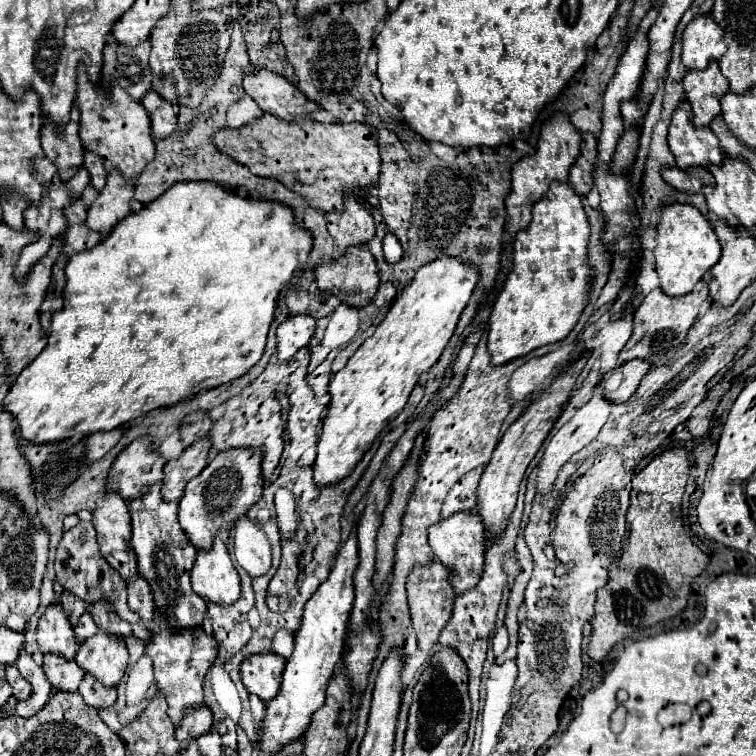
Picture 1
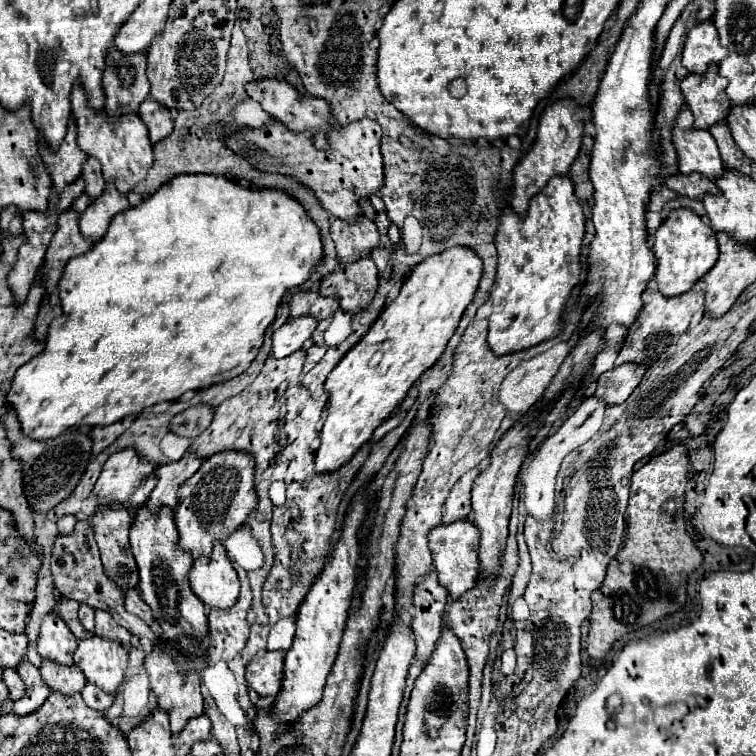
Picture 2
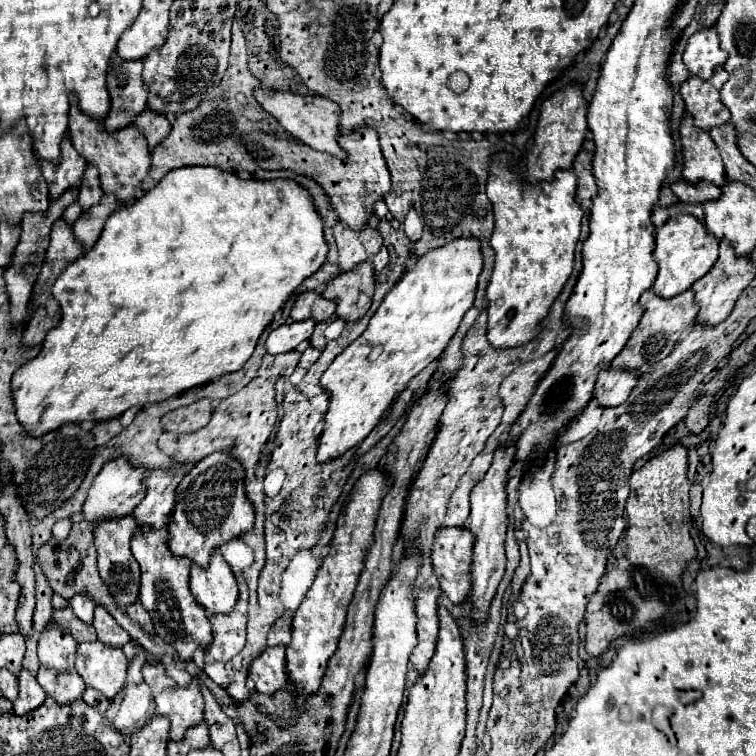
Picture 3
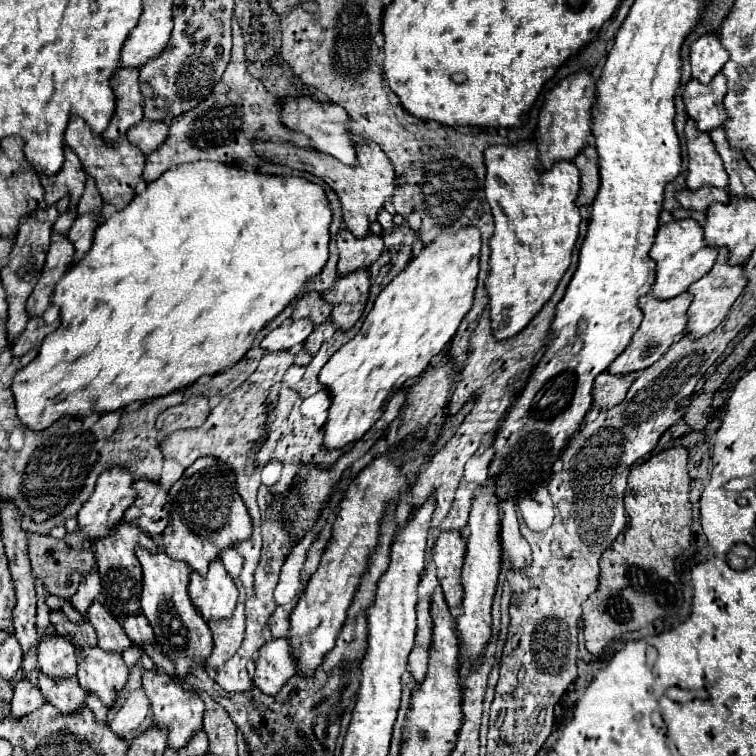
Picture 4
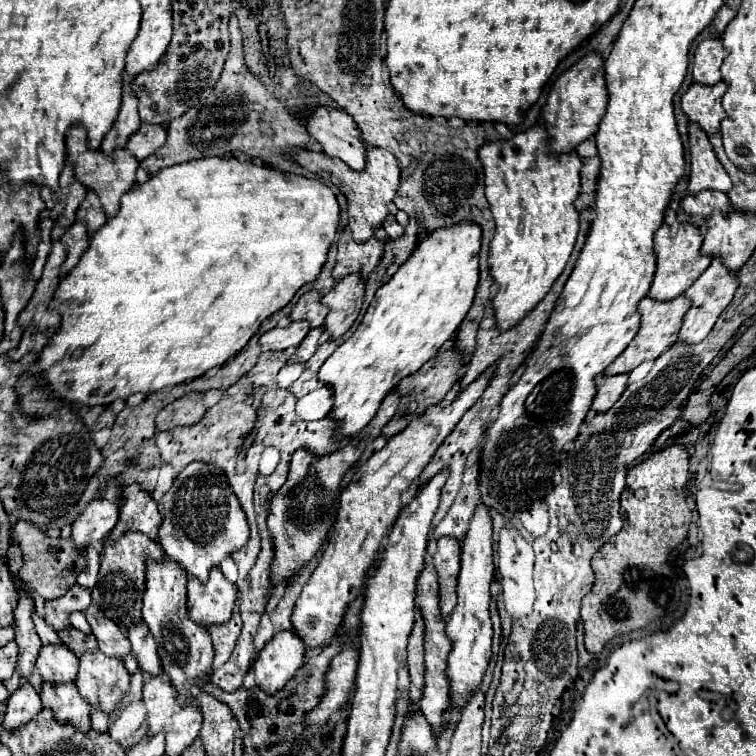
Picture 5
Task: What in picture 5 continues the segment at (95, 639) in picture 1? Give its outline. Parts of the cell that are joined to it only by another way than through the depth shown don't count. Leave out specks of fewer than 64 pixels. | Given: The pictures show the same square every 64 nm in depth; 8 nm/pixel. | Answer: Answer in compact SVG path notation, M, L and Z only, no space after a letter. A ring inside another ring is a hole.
M100 652L80 658L76 688L94 710L112 714L124 702L128 686L130 674L118 658L108 658Z

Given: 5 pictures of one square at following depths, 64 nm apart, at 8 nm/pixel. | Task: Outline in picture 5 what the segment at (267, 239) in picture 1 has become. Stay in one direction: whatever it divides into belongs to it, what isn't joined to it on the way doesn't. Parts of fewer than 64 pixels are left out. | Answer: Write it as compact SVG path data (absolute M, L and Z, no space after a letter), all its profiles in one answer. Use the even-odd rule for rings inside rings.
M224 156L188 160L184 164L174 164L172 168L164 168L156 172L156 176L150 176L144 184L136 182L122 196L116 218L110 218L92 236L88 252L84 252L84 256L72 268L72 272L68 272L68 276L62 278L56 290L50 302L50 310L62 316L62 326L50 340L50 346L44 348L40 360L16 384L20 388L22 410L30 416L46 416L48 412L52 412L54 404L50 404L42 384L50 386L50 390L54 392L54 398L60 398L66 402L80 402L84 406L106 406L106 404L112 404L114 400L126 400L130 394L136 394L136 392L150 394L168 386L182 384L184 380L196 378L214 366L222 366L228 360L228 356L240 352L248 344L248 340L256 334L260 324L270 314L284 308L294 298L298 288L316 280L322 264L326 262L326 254L334 240L338 224L340 224L340 204L334 192L326 184L320 184L318 180L304 178L304 176L292 176L292 174L284 176L276 168L260 166L250 160L236 160L236 158L224 158ZM30 374L38 374L40 380L30 378Z

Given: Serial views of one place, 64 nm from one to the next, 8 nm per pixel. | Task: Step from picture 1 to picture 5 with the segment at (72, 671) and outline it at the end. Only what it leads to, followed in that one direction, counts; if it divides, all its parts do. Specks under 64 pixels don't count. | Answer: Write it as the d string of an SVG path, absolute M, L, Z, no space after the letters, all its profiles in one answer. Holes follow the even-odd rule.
M44 684L42 686L42 704L44 708L50 708L56 716L56 722L70 724L80 732L90 732L90 706L88 702L78 694L74 684Z

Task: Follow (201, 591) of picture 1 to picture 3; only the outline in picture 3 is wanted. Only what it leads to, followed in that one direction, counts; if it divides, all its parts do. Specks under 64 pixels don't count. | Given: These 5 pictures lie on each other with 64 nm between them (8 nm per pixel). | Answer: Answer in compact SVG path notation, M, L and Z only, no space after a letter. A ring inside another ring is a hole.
M218 550L212 554L208 568L192 566L190 592L208 614L232 612L238 600L238 584Z

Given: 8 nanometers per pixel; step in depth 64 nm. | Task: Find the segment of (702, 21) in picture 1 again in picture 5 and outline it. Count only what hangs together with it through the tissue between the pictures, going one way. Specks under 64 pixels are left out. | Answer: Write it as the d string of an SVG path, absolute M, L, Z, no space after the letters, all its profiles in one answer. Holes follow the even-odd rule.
M702 40L694 54L694 80L700 84L716 84L722 80L720 66L726 60L726 50L720 40Z

